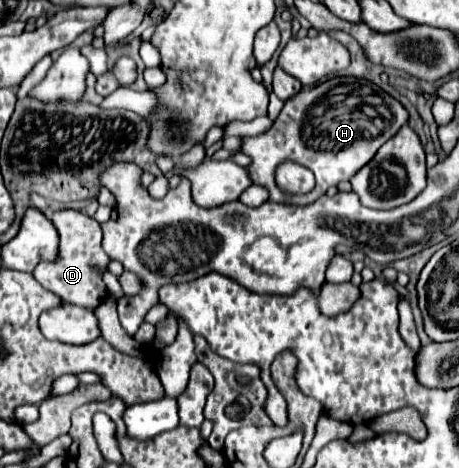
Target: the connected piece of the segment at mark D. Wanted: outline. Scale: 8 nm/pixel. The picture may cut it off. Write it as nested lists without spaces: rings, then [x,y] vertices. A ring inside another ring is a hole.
[[[75,209],[55,211],[51,221],[61,235],[59,255],[57,255],[57,261],[41,261],[41,265],[35,267],[33,275],[45,289],[57,293],[65,303],[95,309],[107,297],[107,287],[101,281],[99,271],[95,271],[93,267],[97,265],[99,269],[105,269],[105,265],[109,263],[109,255],[101,249],[101,237],[103,237],[101,225],[95,219]]]

